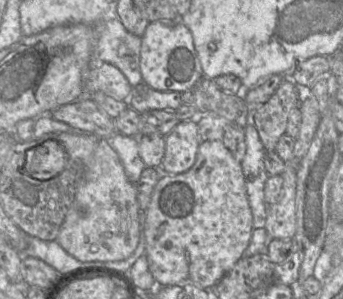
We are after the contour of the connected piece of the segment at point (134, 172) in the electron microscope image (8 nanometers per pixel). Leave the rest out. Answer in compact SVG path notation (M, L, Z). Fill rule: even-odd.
M116 132L109 139L109 143L118 154L127 178L136 184L141 172L146 167L139 155L138 137L130 137Z

